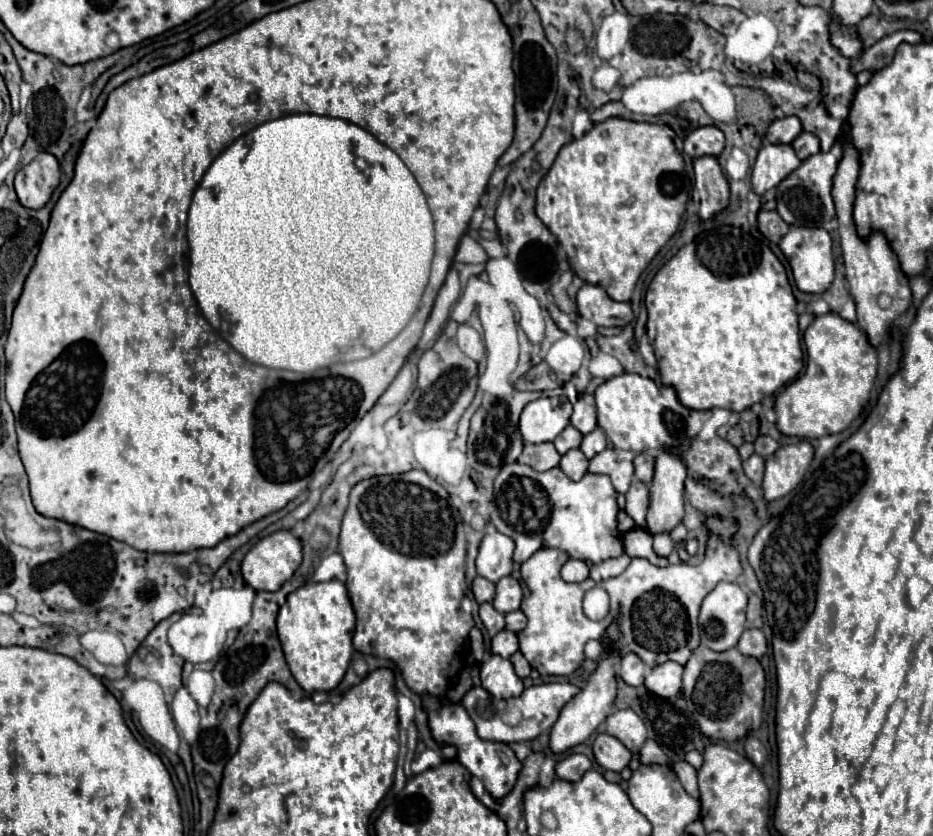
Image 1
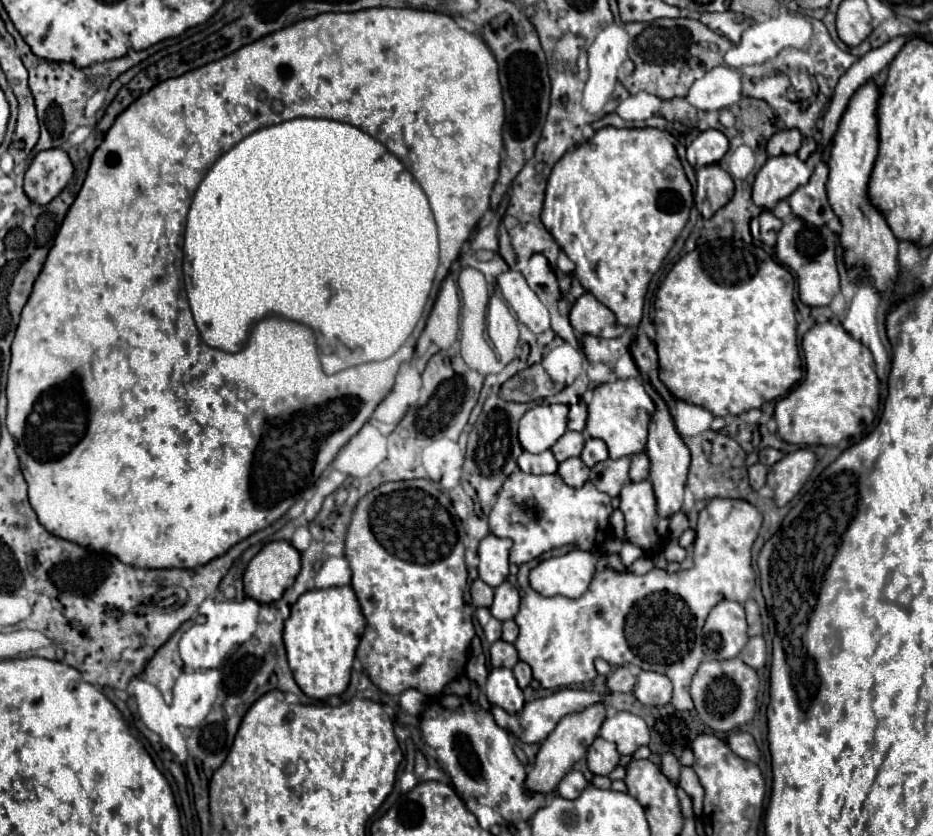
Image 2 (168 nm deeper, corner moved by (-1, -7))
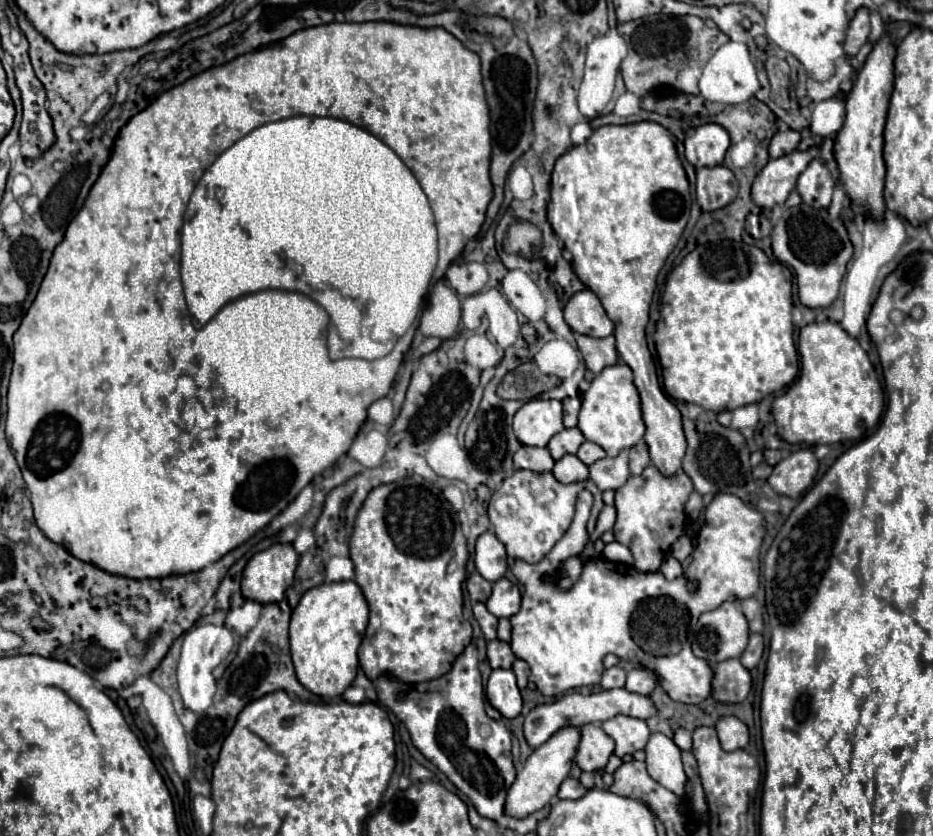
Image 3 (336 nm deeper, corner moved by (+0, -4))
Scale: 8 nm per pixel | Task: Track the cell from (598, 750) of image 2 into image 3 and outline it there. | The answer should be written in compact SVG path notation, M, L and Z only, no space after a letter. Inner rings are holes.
M584 724L580 728L580 742L576 750L576 764L584 772L602 770L614 752L614 740L596 724Z

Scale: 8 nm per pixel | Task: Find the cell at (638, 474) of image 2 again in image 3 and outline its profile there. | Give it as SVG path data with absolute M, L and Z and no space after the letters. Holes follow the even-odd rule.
M640 440L634 448L630 448L630 472L640 474L648 464L650 464L650 454L646 442Z

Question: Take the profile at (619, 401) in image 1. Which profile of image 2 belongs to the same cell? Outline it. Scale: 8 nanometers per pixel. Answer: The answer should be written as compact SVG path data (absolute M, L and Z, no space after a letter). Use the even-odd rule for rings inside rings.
M617 379L613 383L603 383L593 391L585 435L603 439L607 443L611 459L629 457L645 449L647 427L653 413L655 413L655 403L637 379Z

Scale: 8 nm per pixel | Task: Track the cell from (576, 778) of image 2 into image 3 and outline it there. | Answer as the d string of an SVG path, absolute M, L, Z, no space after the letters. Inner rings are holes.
M566 778L566 780L562 782L560 790L558 790L558 798L560 798L560 800L578 800L578 798L582 798L586 792L588 792L588 790L586 790L578 780Z

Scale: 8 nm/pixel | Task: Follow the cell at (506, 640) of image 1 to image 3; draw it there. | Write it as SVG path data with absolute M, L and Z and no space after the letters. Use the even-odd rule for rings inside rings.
M502 640L488 642L488 662L494 670L496 668L512 668L514 660L516 660L516 656L508 642L502 642Z

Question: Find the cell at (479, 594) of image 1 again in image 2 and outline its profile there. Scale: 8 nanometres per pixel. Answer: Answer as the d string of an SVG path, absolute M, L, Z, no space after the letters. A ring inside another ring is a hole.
M475 579L471 583L471 599L475 607L491 607L493 603L493 589L487 587L481 579Z

